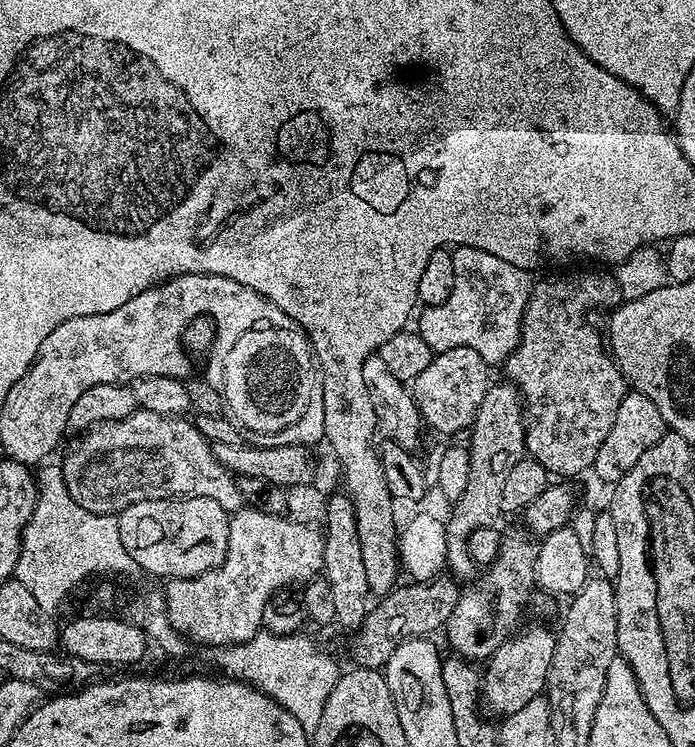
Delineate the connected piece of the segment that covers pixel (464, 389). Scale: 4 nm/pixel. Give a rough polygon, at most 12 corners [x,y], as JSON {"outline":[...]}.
{"outline":[[466,346],[435,353],[410,384],[421,421],[471,429],[490,365]]}

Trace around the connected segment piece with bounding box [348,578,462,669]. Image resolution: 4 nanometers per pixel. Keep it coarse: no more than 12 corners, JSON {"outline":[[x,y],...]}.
{"outline":[[397,586],[351,633],[357,668],[383,669],[402,640],[439,633],[462,591]]}

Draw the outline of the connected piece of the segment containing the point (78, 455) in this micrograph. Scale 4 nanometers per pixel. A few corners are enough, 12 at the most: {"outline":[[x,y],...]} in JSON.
{"outline":[[140,408],[62,459],[84,510],[214,498],[236,476],[184,416]]}

